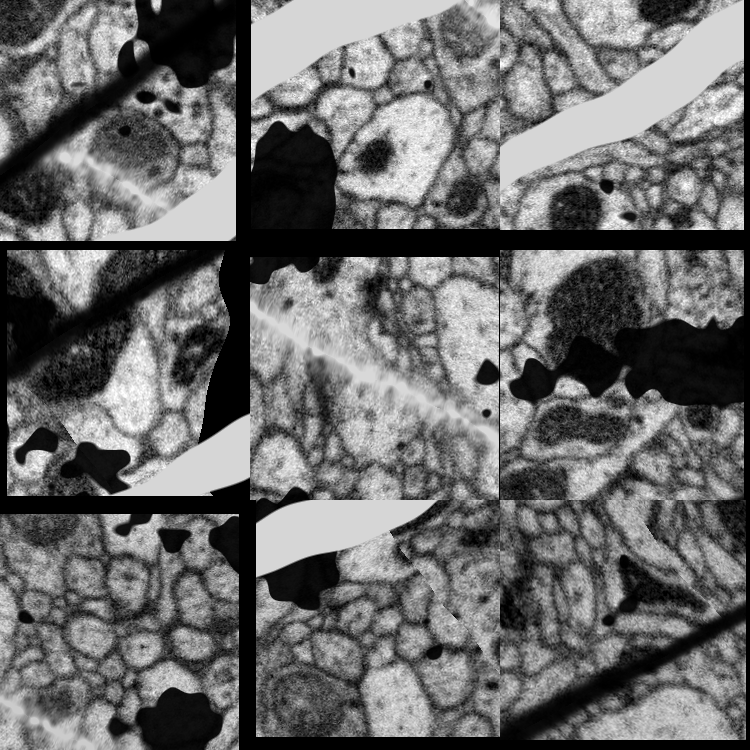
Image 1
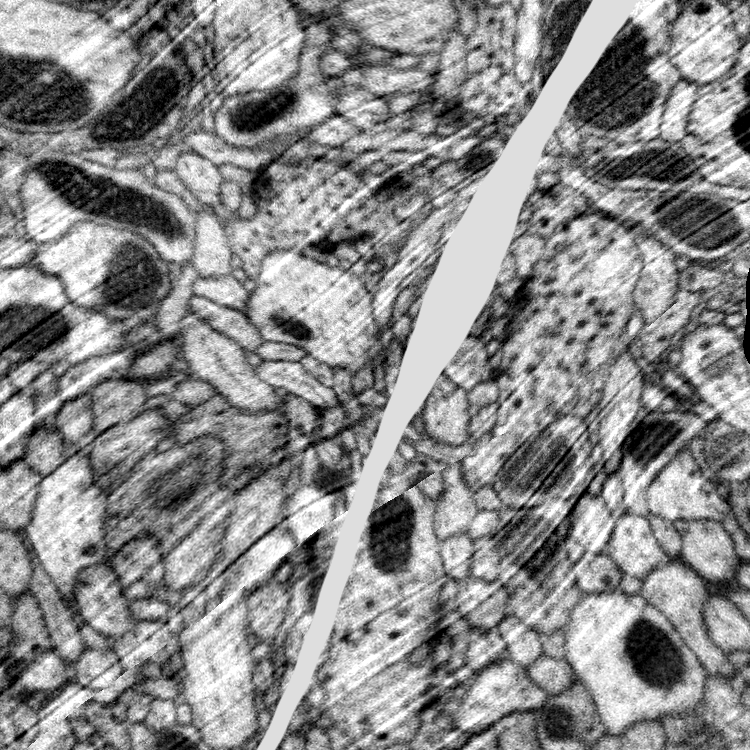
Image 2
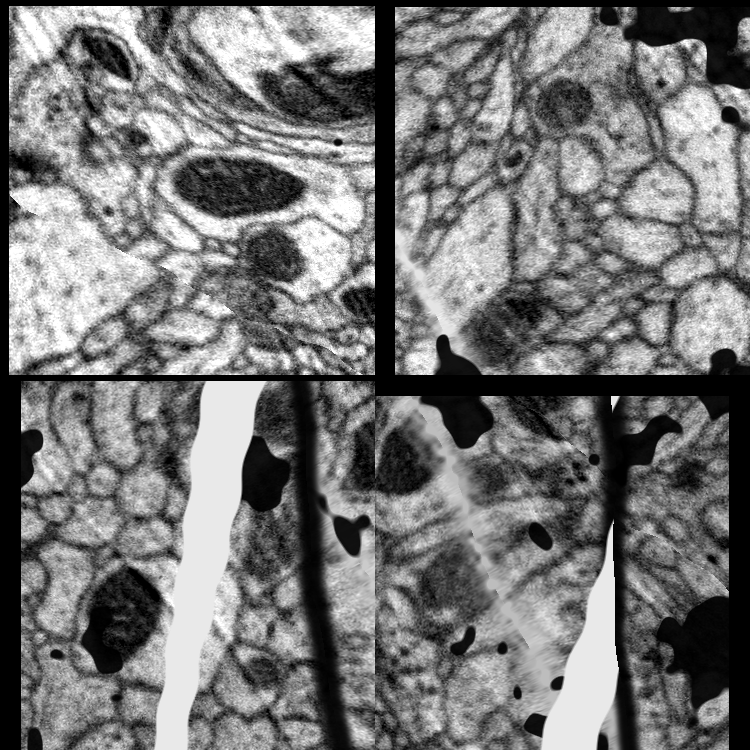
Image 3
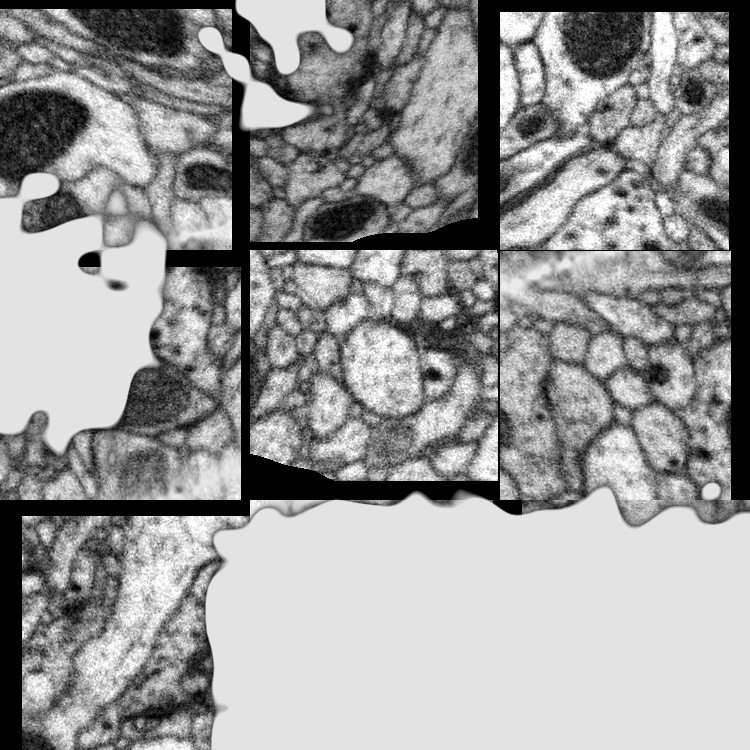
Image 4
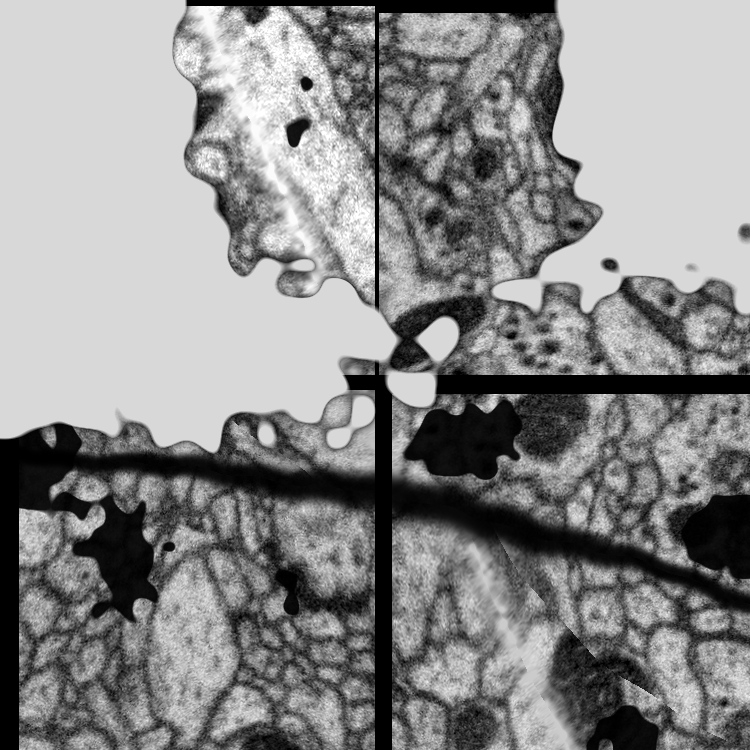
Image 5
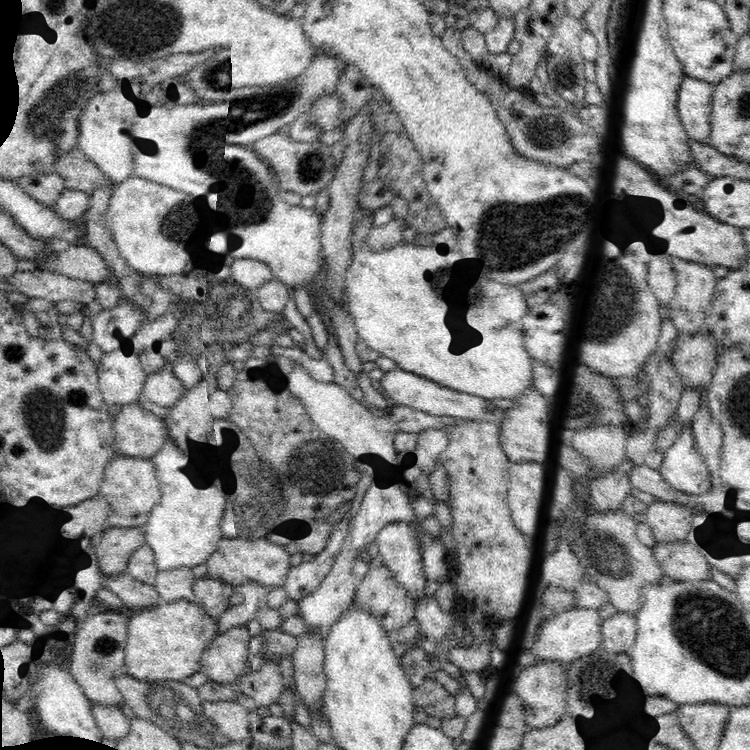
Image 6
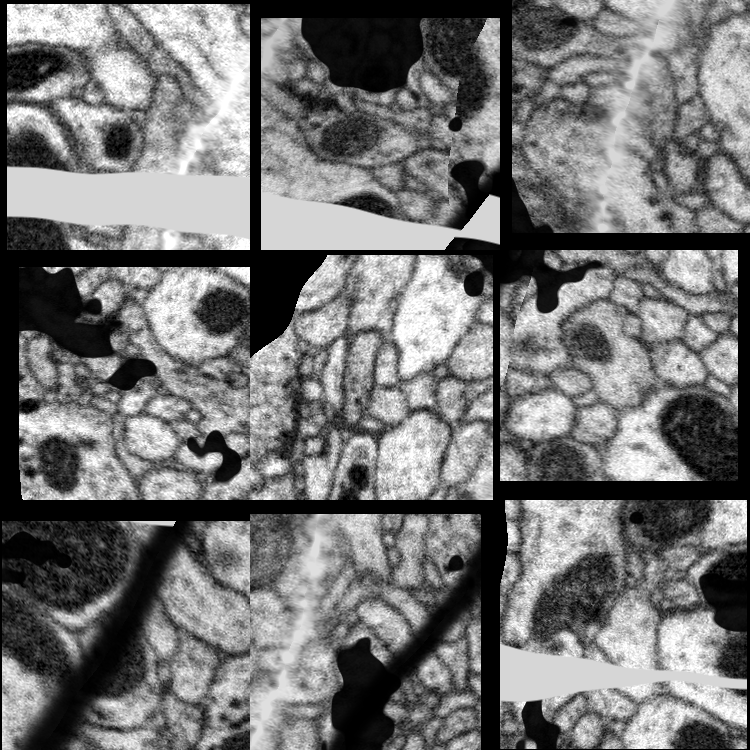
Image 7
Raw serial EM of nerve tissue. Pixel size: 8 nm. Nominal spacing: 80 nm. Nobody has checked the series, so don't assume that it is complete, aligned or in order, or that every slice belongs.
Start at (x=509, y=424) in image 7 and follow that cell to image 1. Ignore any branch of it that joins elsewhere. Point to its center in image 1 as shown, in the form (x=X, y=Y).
(x=278, y=465)

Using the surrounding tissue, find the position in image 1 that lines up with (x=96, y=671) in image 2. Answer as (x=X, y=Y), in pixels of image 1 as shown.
(x=138, y=653)

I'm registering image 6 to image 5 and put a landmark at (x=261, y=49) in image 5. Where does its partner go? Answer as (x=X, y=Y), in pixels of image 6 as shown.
(x=357, y=0)

